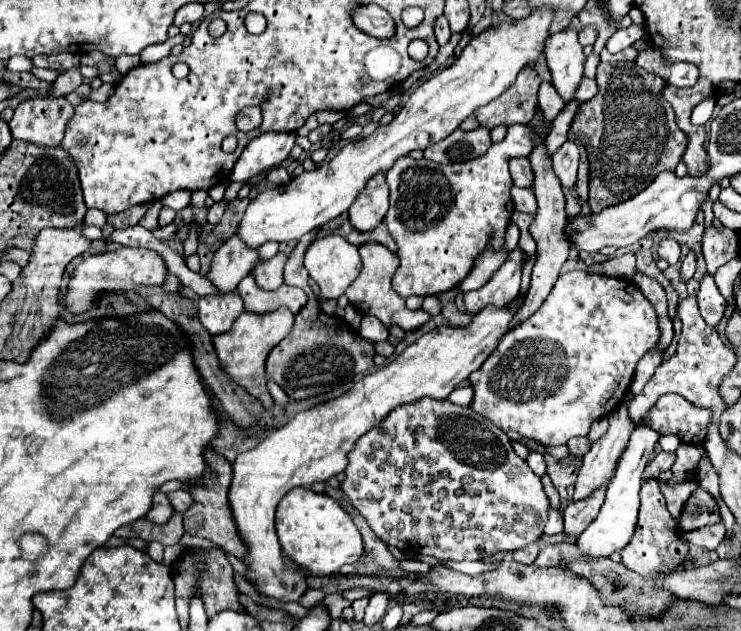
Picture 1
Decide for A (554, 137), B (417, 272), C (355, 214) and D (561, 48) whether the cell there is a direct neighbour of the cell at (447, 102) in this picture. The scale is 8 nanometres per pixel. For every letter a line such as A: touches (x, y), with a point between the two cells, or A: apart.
A: apart
B: touches (394, 162)
C: touches (363, 188)
D: touches (545, 42)

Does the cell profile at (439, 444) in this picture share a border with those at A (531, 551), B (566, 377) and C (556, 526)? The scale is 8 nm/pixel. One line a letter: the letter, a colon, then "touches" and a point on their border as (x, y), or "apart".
A: touches (524, 547)
B: touches (487, 418)
C: touches (547, 520)

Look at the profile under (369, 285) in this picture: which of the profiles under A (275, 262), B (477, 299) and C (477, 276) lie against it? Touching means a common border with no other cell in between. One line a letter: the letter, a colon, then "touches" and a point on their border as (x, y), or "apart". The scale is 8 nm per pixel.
A: apart
B: apart
C: apart

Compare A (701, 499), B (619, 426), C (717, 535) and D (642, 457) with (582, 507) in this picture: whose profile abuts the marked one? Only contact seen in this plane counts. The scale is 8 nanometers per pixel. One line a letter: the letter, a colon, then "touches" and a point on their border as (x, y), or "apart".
A: apart
B: touches (588, 496)
C: apart
D: touches (596, 515)

